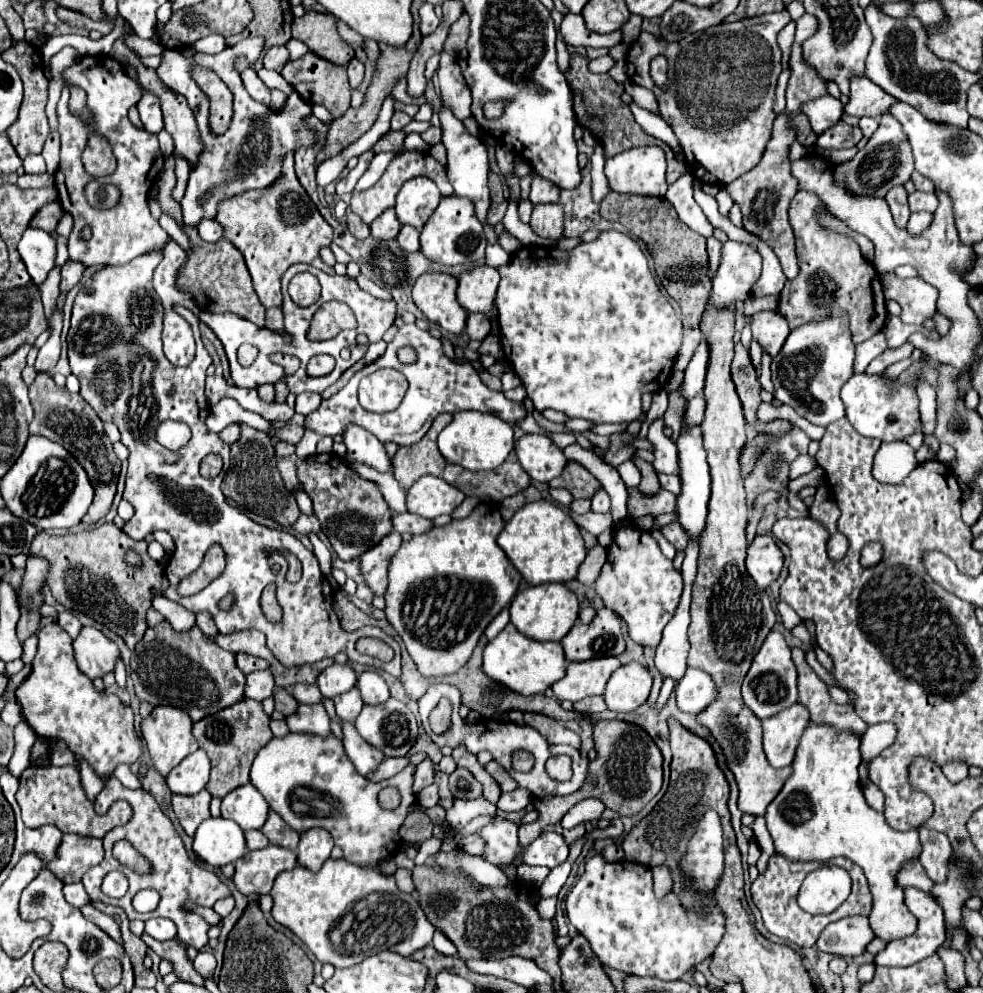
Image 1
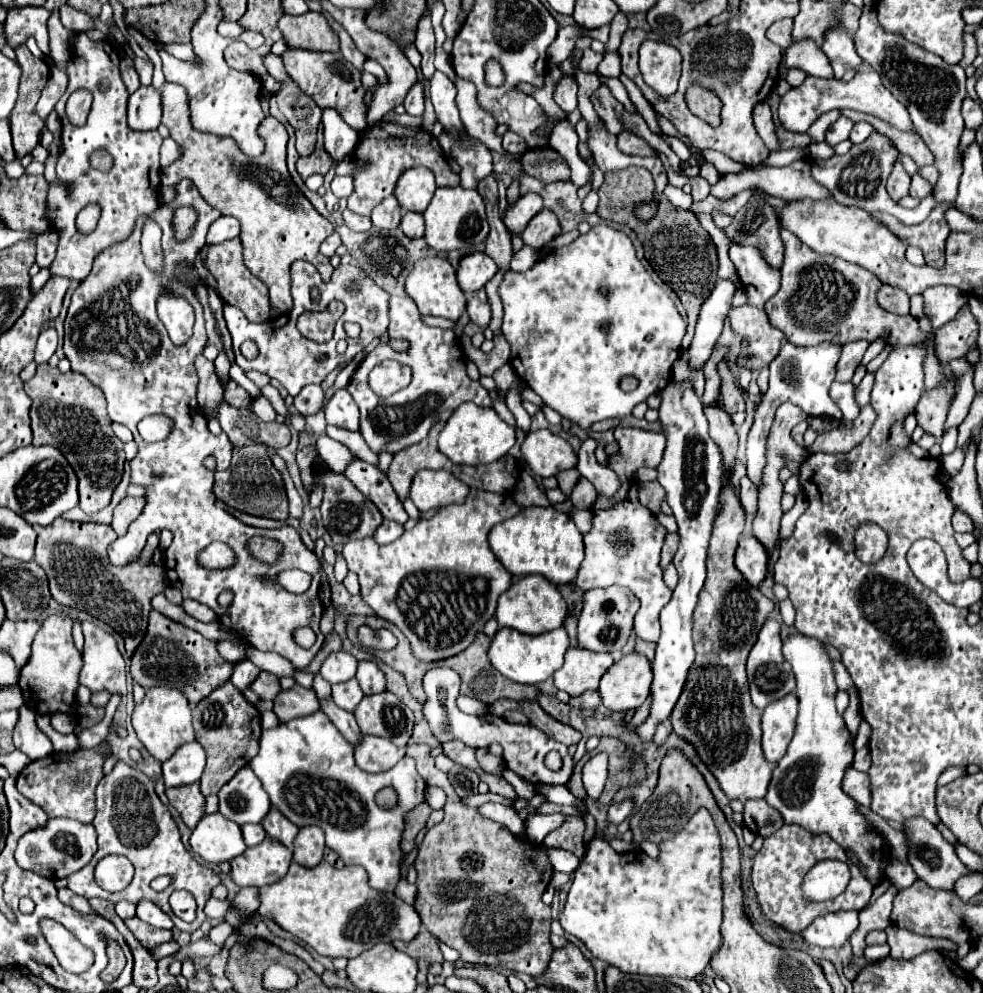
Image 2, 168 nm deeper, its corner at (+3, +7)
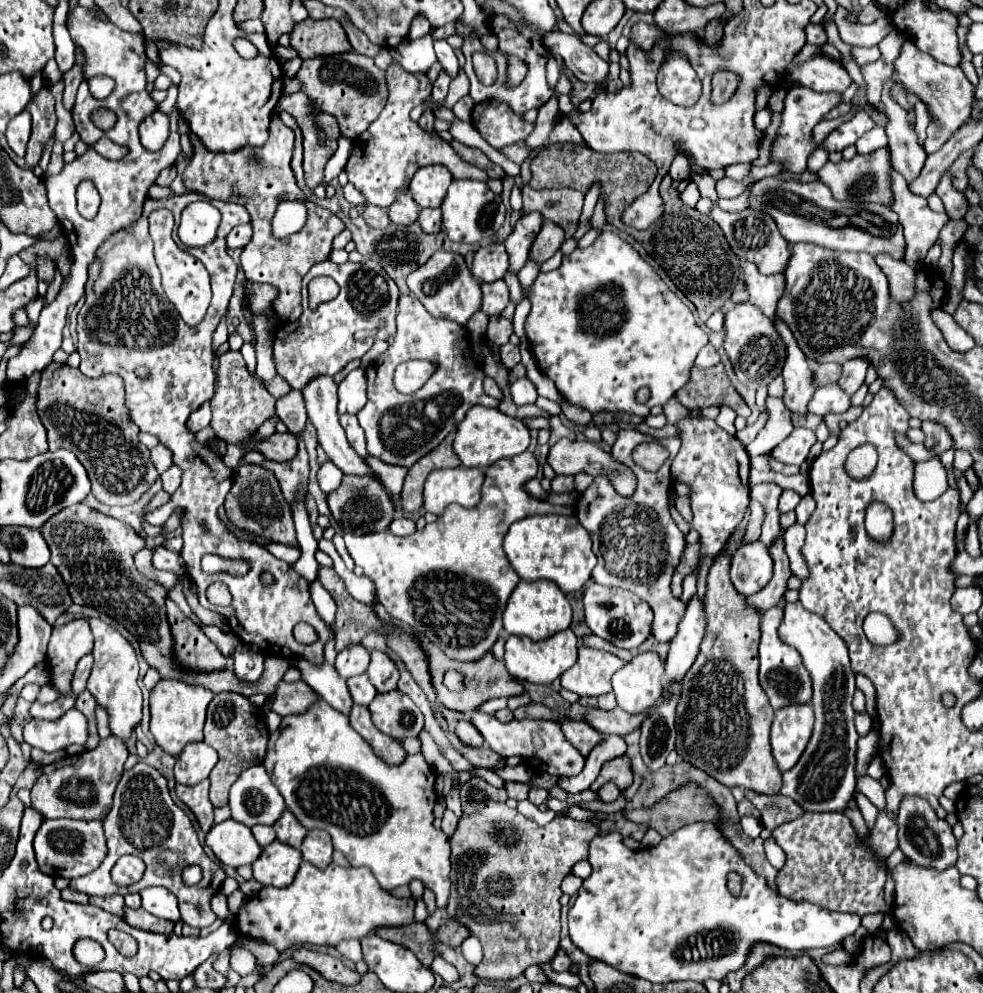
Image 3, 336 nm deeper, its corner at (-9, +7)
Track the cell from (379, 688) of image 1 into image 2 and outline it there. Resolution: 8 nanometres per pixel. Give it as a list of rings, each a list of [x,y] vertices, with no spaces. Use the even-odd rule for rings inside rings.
[[[361,661],[357,667],[357,681],[365,695],[385,691],[385,673],[373,661]]]

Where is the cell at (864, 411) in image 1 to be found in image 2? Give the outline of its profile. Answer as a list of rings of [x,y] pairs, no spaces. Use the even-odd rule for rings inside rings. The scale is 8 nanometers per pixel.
[[[835,381],[831,385],[831,397],[835,399],[835,403],[839,405],[839,409],[843,411],[843,417],[845,421],[855,421],[859,417],[859,403],[855,399],[855,385],[853,383],[839,383]]]

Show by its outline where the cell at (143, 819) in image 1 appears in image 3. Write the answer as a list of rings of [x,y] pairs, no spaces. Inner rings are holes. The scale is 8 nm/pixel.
[[[139,761],[133,769],[123,773],[123,777],[117,785],[117,791],[115,791],[113,809],[103,819],[103,829],[105,829],[107,847],[109,847],[105,861],[93,873],[71,879],[71,883],[69,883],[71,889],[87,893],[87,895],[107,897],[107,895],[139,893],[145,887],[161,885],[161,887],[167,887],[171,893],[177,895],[183,923],[201,929],[201,927],[209,927],[217,919],[217,915],[211,911],[209,899],[219,891],[219,887],[227,875],[217,863],[213,863],[205,855],[189,817],[183,813],[183,809],[179,809],[175,805],[175,801],[169,795],[167,779],[155,767],[149,767],[147,763]],[[127,853],[139,857],[145,863],[145,873],[143,873],[141,881],[137,881],[131,887],[121,889],[113,883],[109,871],[115,865],[115,861]],[[187,865],[199,865],[201,867],[203,877],[197,885],[187,885],[181,879],[181,871]]]

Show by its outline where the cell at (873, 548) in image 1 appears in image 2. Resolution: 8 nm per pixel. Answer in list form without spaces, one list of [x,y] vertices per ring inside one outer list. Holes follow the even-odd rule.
[[[865,523],[855,531],[855,555],[863,563],[875,563],[887,551],[887,533],[875,525]]]

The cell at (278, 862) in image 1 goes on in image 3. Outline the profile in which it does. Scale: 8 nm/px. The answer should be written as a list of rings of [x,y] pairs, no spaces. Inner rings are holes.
[[[273,841],[253,863],[253,877],[271,887],[287,887],[293,883],[295,873],[301,865],[301,851],[281,841]]]

